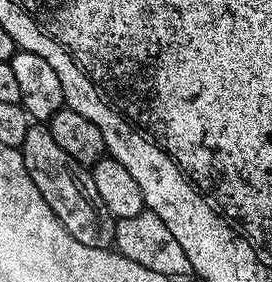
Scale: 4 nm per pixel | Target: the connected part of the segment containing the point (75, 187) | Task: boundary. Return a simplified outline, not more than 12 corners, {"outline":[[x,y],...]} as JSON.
{"outline":[[47,124],[19,148],[50,211],[86,247],[107,249],[116,221],[89,166]]}

